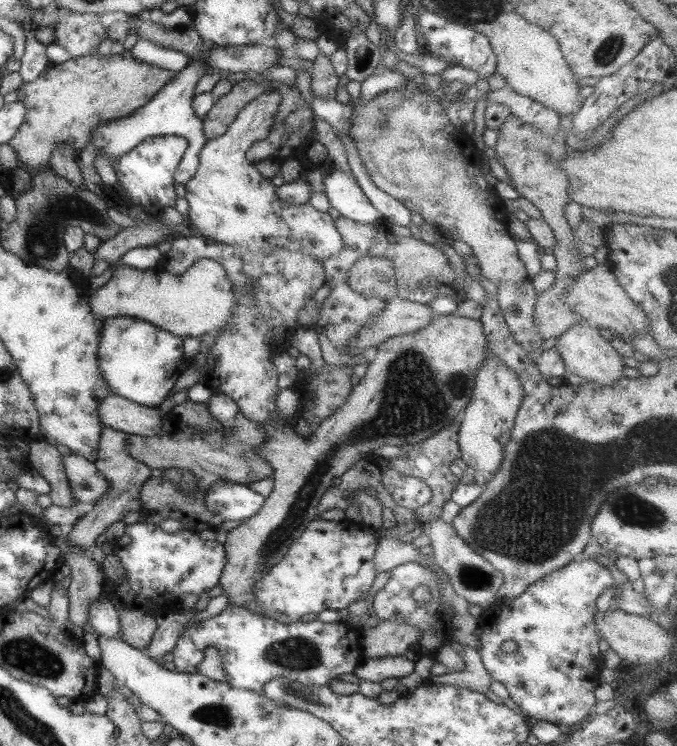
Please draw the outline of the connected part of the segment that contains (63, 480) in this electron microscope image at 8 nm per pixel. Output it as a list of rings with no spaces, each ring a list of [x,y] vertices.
[[[45,440],[29,441],[26,464],[40,474],[50,488],[47,494],[51,505],[69,507],[73,502],[68,478],[62,466],[62,455],[55,449],[52,443]]]

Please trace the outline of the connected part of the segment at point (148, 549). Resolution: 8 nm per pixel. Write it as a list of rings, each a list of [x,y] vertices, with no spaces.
[[[136,521],[133,524],[124,525],[123,534],[111,543],[113,554],[118,558],[124,573],[120,583],[111,582],[105,578],[101,597],[113,604],[116,611],[137,610],[152,616],[165,615],[181,606],[184,594],[199,596],[204,590],[209,591],[213,586],[217,586],[226,563],[224,543],[201,540],[198,533],[185,529],[167,533],[151,523]]]

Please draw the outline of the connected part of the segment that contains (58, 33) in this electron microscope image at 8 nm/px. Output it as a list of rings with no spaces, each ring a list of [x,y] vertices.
[[[58,10],[57,22],[53,24],[53,36],[54,43],[62,46],[71,58],[77,58],[81,56],[93,55],[96,52],[98,44],[105,40],[107,33],[105,33],[106,28],[97,22],[95,19],[92,19],[88,16],[77,15],[68,11]]]

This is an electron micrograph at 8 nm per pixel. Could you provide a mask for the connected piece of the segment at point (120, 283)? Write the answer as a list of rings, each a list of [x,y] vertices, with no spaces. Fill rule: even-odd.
[[[196,260],[189,268],[186,269],[185,272],[182,272],[182,274],[169,274],[168,272],[163,271],[155,271],[155,273],[152,273],[152,269],[136,269],[123,265],[113,268],[113,270],[108,272],[105,276],[104,283],[99,288],[96,288],[92,293],[88,294],[88,305],[93,316],[103,319],[118,317],[119,315],[126,317],[137,317],[138,319],[151,323],[153,326],[156,326],[161,330],[169,332],[169,334],[172,334],[173,336],[190,336],[197,338],[201,336],[201,334],[213,334],[218,332],[218,330],[222,327],[222,324],[225,321],[228,321],[232,304],[234,303],[234,300],[232,300],[232,286],[229,278],[226,277],[226,272],[223,270],[223,268],[221,268],[221,265],[217,264],[217,262],[214,260]]]

